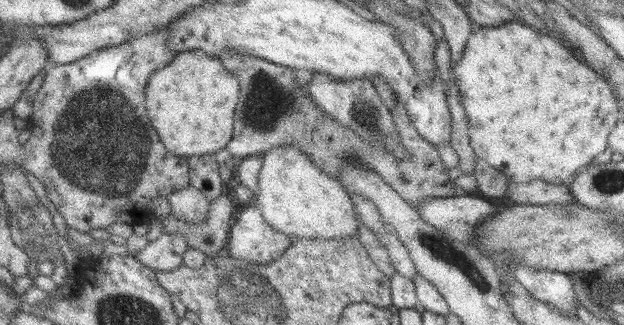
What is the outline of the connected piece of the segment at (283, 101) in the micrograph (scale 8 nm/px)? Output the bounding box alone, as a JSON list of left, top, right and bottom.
[219,49,456,207]

